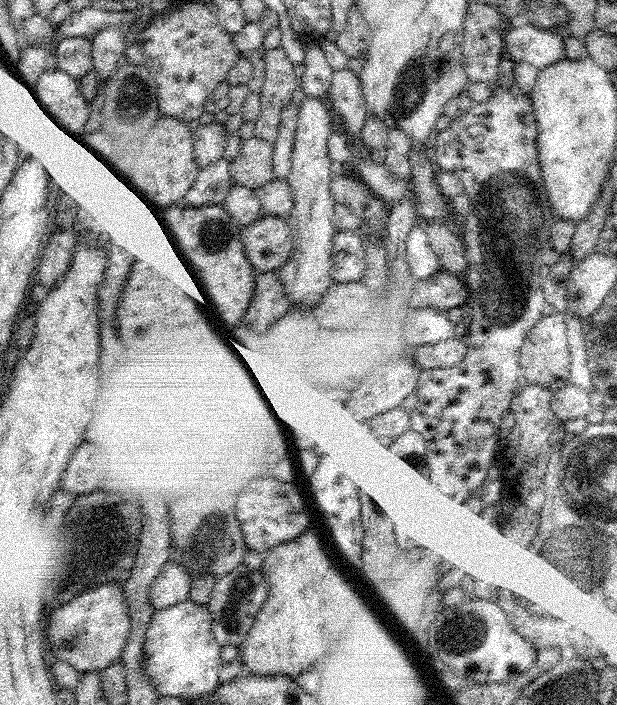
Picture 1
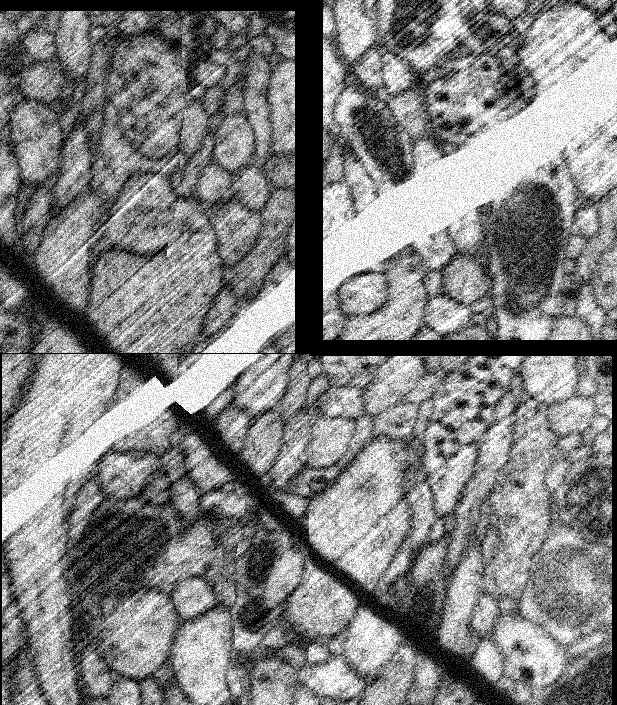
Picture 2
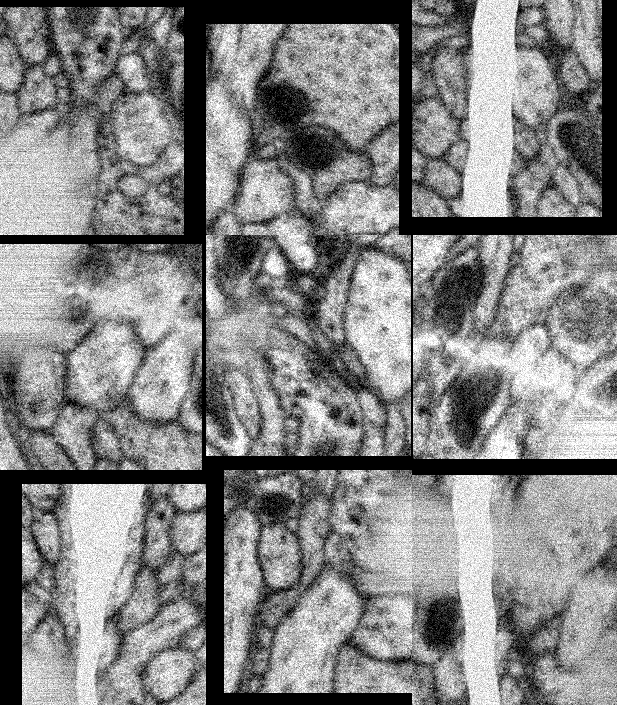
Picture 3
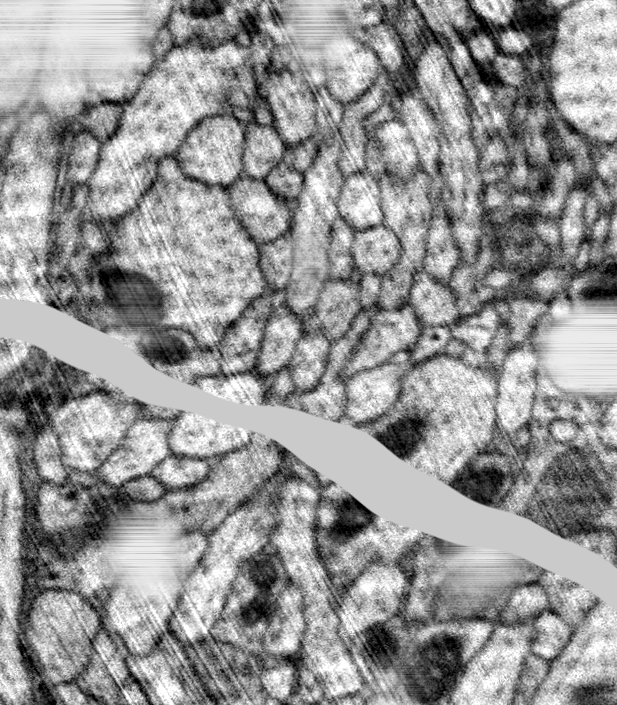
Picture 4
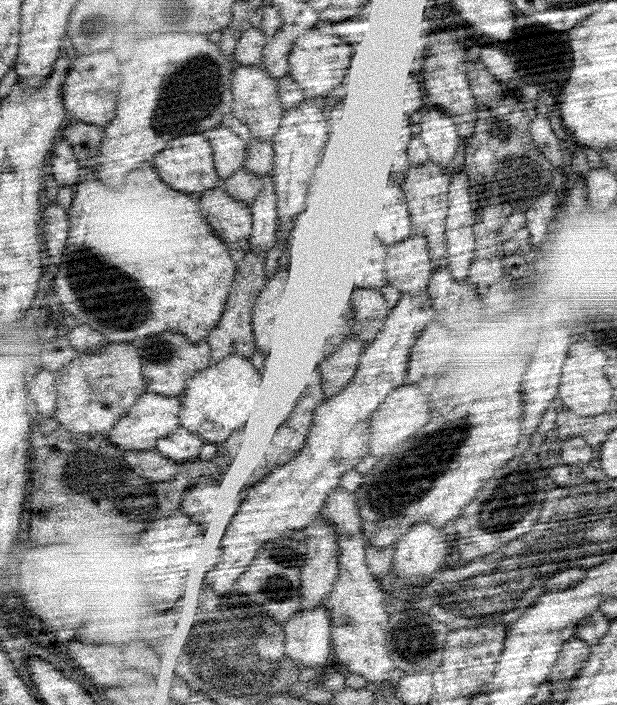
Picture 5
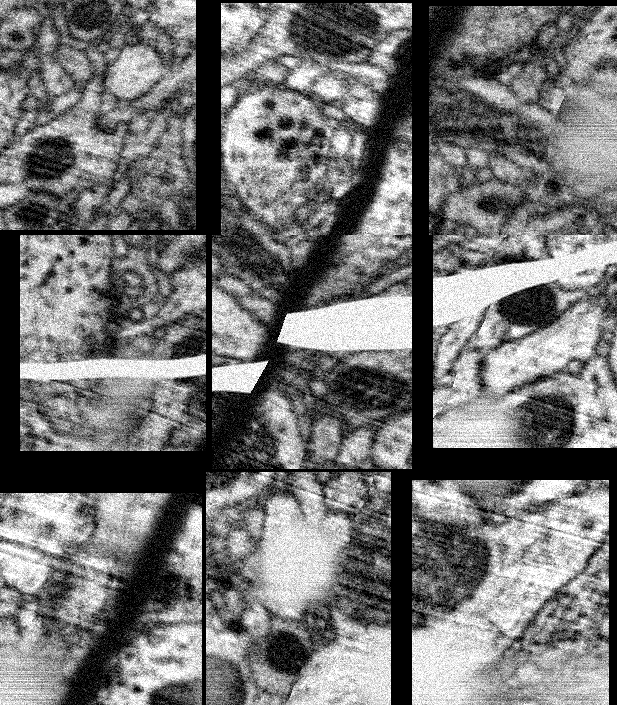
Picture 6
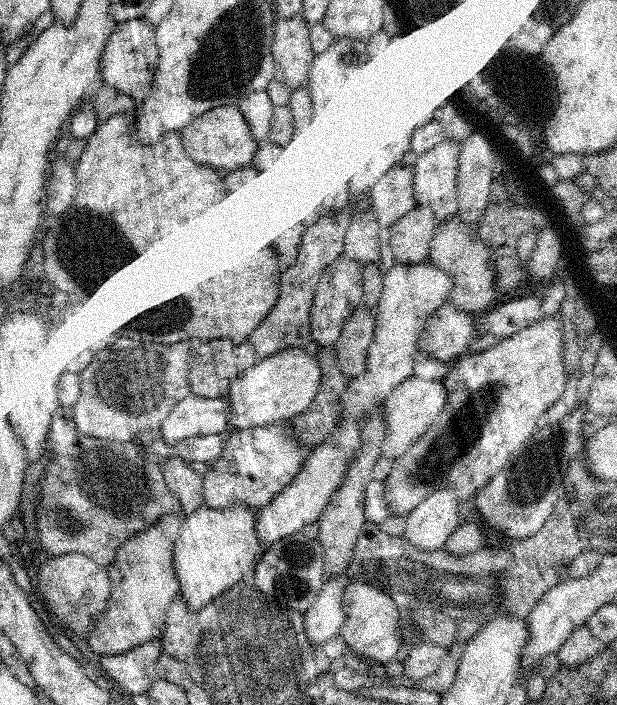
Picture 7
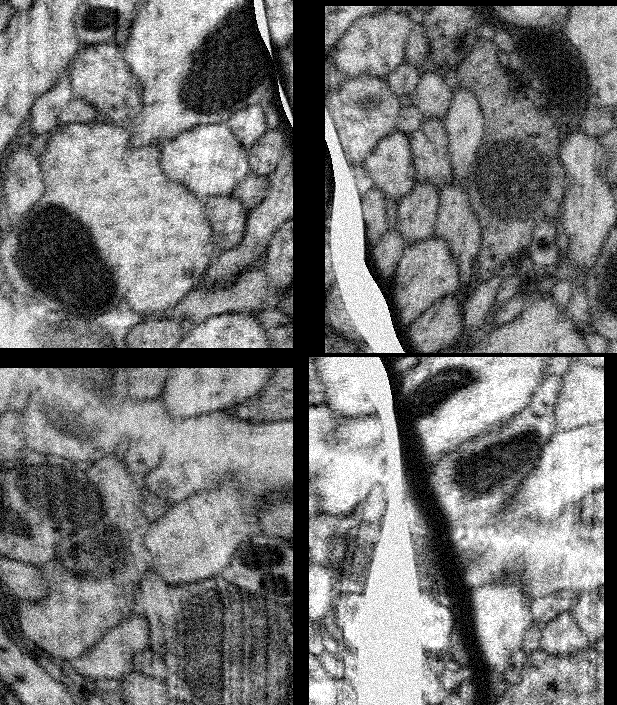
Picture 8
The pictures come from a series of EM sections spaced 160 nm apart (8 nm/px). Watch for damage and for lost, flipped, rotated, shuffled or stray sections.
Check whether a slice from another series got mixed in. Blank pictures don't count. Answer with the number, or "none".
6

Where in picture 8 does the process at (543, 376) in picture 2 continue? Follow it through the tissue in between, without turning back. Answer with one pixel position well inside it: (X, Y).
(589, 394)

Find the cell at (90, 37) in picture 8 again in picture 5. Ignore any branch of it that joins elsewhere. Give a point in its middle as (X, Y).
(92, 26)

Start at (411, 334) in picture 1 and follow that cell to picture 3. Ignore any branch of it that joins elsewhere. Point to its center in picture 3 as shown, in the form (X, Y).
(9, 71)

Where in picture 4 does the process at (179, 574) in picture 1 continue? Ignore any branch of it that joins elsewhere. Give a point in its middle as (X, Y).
(190, 548)

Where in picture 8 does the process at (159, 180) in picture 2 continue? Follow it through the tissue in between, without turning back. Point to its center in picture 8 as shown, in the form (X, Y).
(204, 156)

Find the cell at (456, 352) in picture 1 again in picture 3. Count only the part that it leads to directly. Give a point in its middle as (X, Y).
(39, 91)

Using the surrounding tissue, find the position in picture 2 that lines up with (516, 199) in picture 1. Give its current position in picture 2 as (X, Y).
(537, 203)

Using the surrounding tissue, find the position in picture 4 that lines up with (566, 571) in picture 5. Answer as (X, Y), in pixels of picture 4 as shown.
(536, 579)

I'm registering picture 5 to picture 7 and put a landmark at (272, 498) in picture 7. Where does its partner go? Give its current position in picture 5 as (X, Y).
(261, 495)

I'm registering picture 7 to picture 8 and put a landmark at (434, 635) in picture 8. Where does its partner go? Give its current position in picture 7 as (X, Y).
(396, 639)

